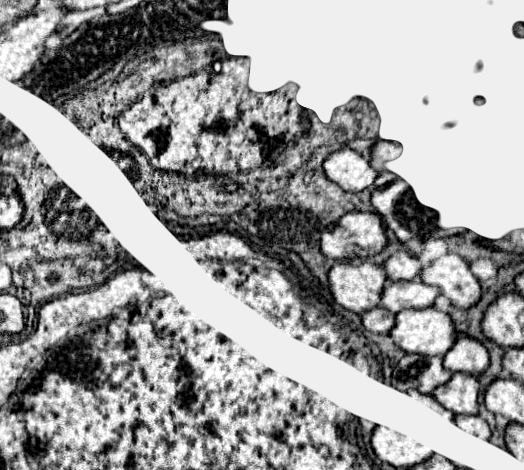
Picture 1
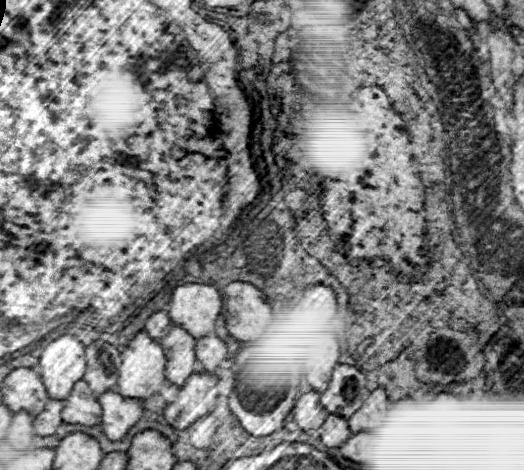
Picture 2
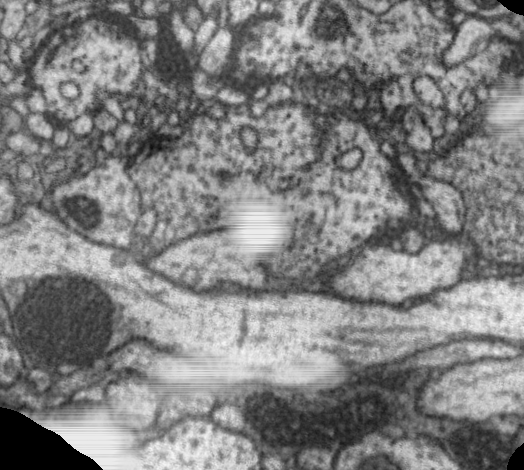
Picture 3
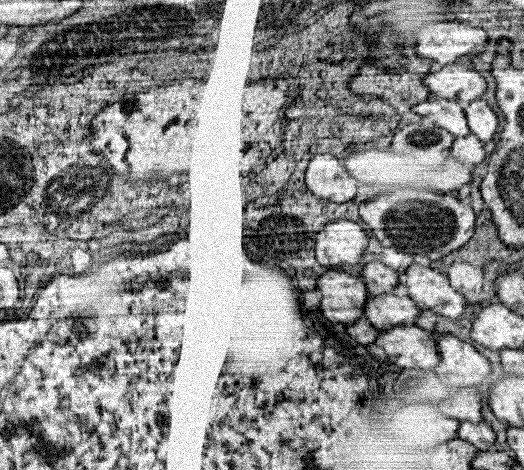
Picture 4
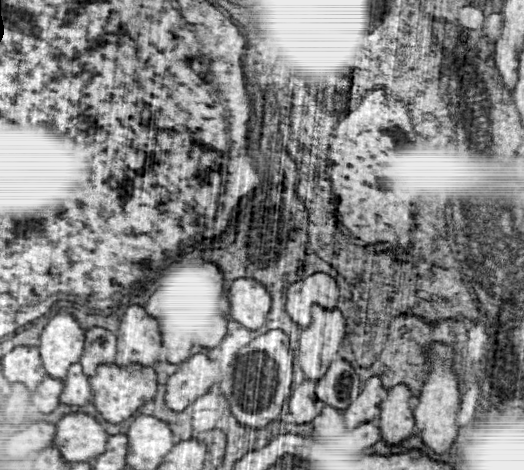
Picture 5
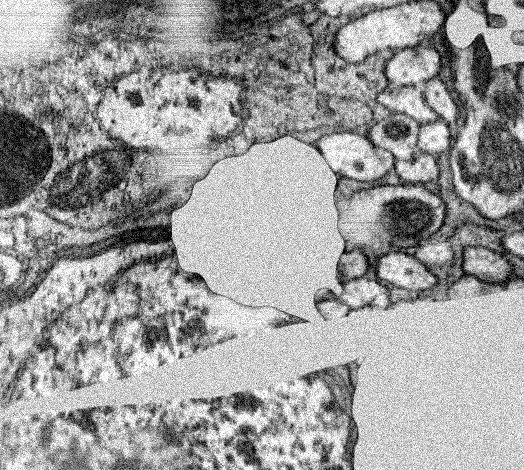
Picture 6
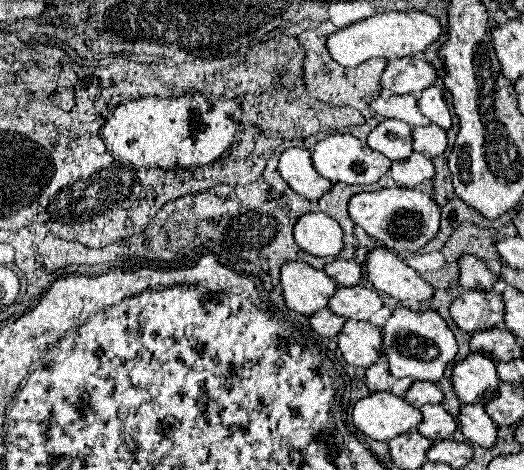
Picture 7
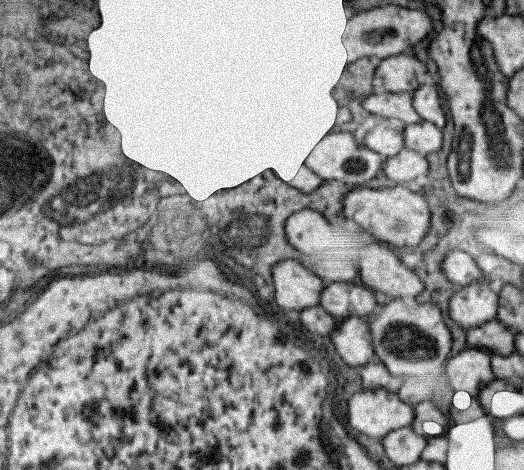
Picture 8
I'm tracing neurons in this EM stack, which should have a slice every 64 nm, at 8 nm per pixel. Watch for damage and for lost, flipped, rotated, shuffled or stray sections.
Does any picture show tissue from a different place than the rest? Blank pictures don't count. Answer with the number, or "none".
3

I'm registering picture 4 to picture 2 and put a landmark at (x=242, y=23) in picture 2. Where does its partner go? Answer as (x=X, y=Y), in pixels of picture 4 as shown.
(x=37, y=268)

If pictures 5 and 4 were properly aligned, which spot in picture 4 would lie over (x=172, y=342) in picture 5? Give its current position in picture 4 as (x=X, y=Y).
(x=389, y=312)

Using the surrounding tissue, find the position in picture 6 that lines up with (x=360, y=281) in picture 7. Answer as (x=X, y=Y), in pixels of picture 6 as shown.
(x=358, y=272)

